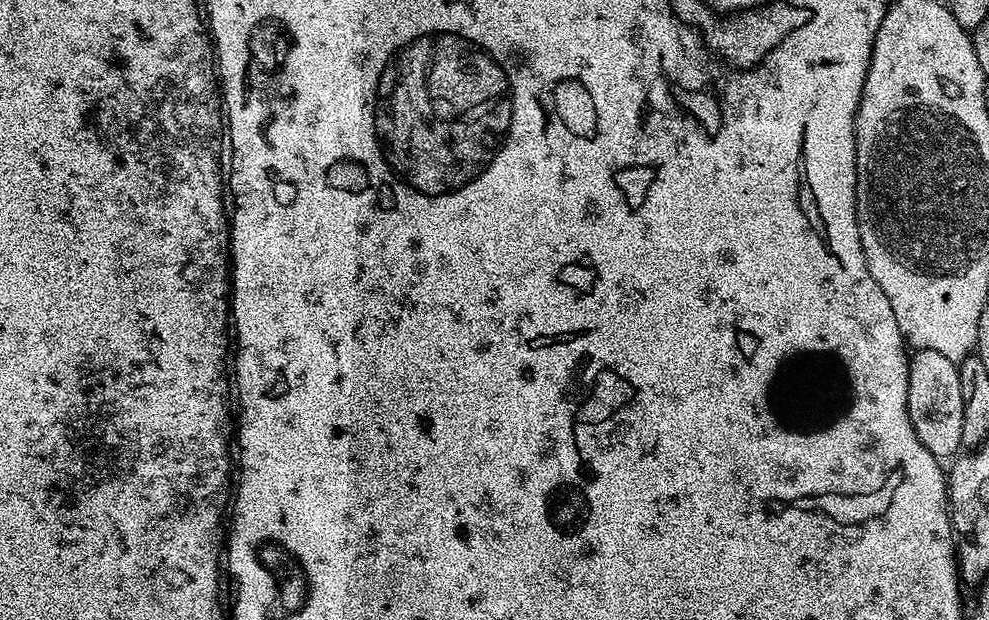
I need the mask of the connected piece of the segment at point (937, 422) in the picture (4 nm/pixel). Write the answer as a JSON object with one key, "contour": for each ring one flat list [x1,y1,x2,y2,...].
{"contour":[[921,348,908,361,908,413,914,434,937,458,952,458,962,448,962,414,964,399,957,361,938,354,938,350]]}

